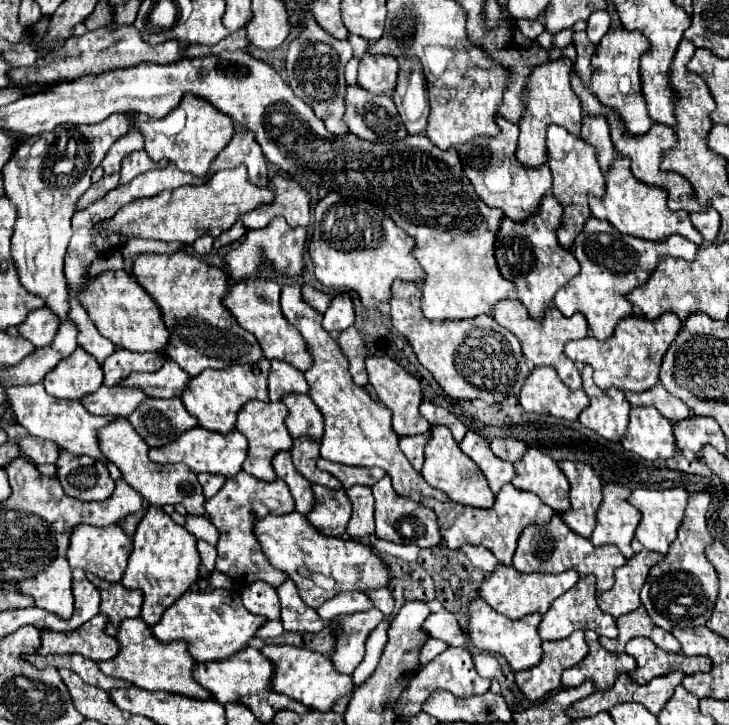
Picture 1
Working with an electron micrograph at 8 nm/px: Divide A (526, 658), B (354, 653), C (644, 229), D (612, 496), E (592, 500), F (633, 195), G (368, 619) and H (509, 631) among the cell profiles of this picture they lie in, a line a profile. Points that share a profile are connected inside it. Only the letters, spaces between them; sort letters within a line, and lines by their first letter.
A H
B G
C F
D
E

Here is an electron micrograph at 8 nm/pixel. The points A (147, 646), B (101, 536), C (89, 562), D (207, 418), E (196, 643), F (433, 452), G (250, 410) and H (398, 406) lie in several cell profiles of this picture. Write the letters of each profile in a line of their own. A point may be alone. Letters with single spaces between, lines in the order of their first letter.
A
B C
D
E
F
G
H

